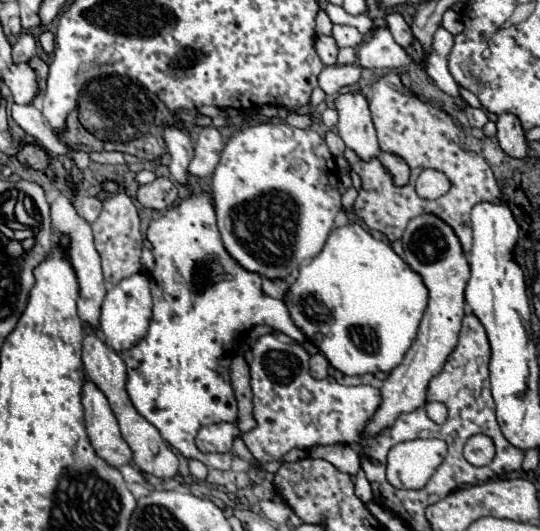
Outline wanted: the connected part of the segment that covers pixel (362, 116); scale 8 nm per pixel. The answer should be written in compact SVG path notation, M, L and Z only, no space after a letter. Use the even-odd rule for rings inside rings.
M345 92L335 100L339 112L339 136L347 148L355 150L359 158L369 160L379 156L379 144L375 138L375 126L371 122L367 98L361 92Z

